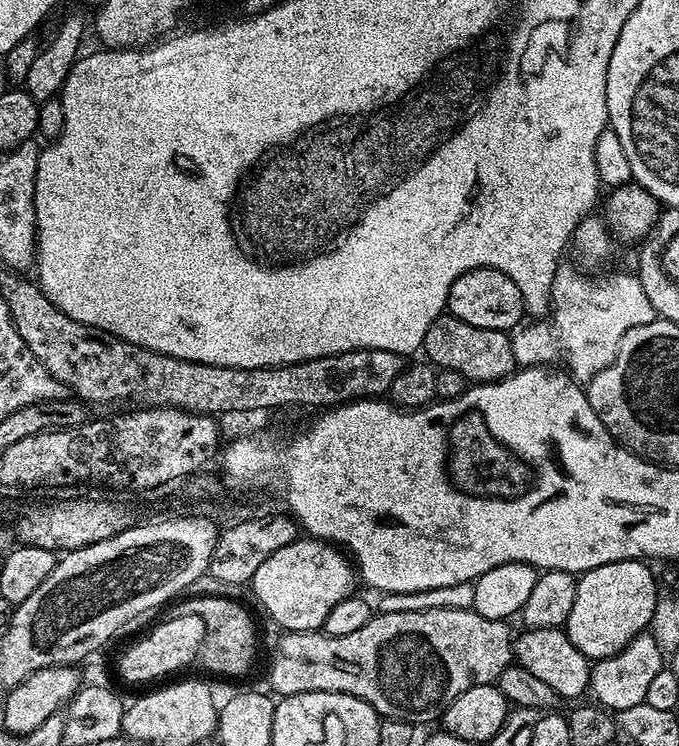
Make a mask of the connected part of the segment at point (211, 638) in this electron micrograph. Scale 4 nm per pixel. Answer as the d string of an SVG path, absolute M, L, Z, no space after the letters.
M196 596L193 600L180 598L167 609L167 618L182 618L194 614L204 623L204 641L198 657L199 667L216 676L244 676L256 660L256 624L252 616L236 600L224 596Z

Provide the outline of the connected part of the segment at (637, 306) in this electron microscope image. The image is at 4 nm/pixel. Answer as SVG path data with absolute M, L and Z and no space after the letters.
M562 262L556 268L551 305L550 320L553 322L546 336L530 334L528 323L521 323L511 331L511 353L519 367L543 367L564 362L570 377L581 386L586 386L614 361L628 330L656 318L653 304L637 275L614 274L596 282L568 262Z

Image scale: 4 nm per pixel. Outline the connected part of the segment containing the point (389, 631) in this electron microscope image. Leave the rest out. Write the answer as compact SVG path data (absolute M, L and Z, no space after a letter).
M434 608L409 613L379 613L366 626L343 638L314 632L284 632L276 644L272 665L268 668L271 691L283 698L303 692L341 692L362 698L385 720L404 720L413 726L439 721L446 706L470 686L496 684L502 670L514 660L514 632L503 620L491 620L472 608Z

